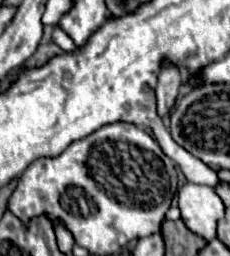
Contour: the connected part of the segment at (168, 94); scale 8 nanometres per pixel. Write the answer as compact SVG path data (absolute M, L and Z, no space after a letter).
M163 64L157 80L157 110L159 116L167 116L175 106L175 96L181 86L181 74L175 64Z

